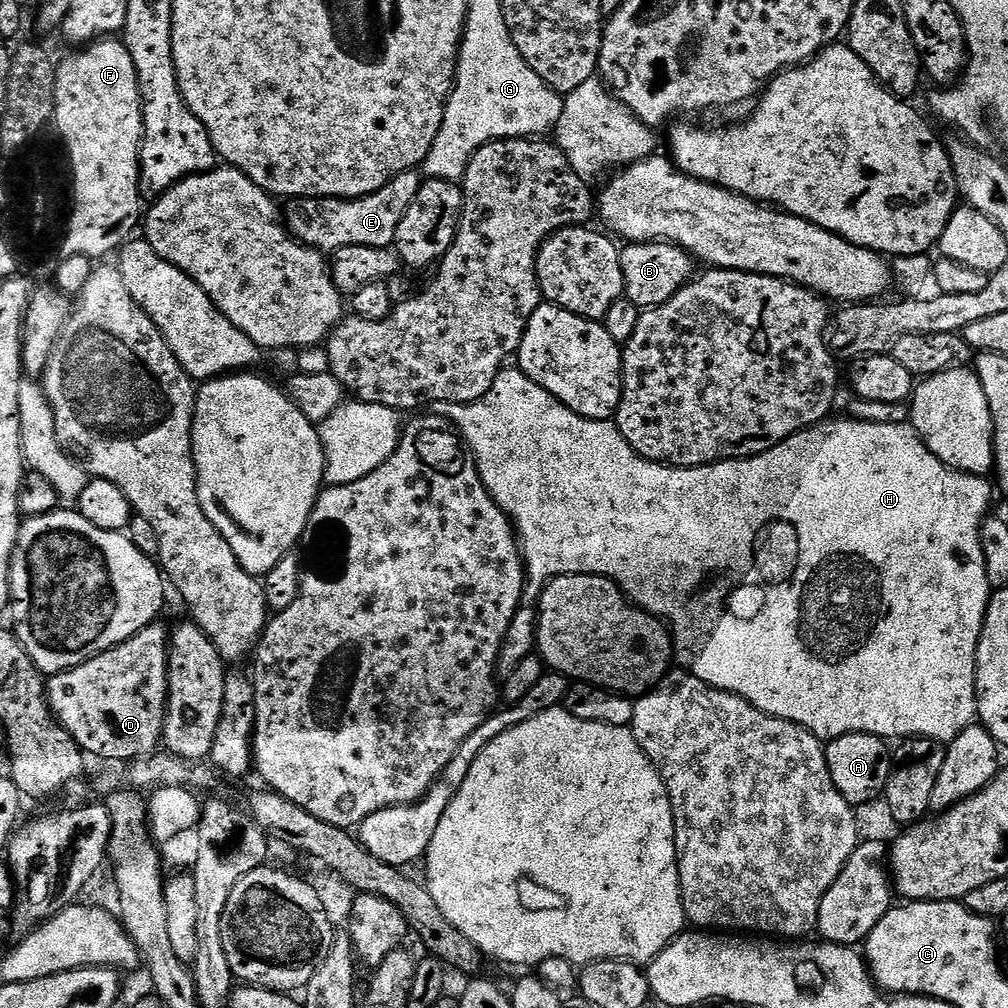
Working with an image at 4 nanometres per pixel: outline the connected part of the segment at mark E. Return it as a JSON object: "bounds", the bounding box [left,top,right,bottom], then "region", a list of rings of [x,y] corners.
{"bounds":[286,171,422,254],"region":[[[419,171],[398,174],[382,190],[356,200],[339,200],[336,196],[305,196],[291,201],[286,208],[286,227],[292,237],[319,252],[331,254],[342,250],[342,246],[374,246],[392,248],[396,243],[398,225],[410,210],[410,202],[418,194],[422,183]]]}

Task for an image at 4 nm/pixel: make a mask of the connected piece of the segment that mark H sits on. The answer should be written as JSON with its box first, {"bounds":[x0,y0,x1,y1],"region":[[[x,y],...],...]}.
{"bounds":[442,367,994,742],"region":[[[505,367],[494,378],[494,386],[480,400],[475,400],[469,404],[446,404],[442,408],[443,415],[447,416],[456,426],[460,433],[460,439],[464,441],[467,449],[472,454],[472,459],[476,462],[476,469],[480,472],[482,482],[486,486],[488,493],[494,498],[494,502],[505,512],[516,529],[516,535],[520,541],[520,554],[524,557],[524,575],[526,577],[526,592],[529,597],[539,597],[544,591],[545,584],[556,576],[601,576],[607,580],[613,580],[636,605],[643,608],[654,617],[664,621],[671,637],[674,649],[674,660],[681,669],[692,673],[694,678],[706,682],[712,688],[717,688],[723,692],[729,692],[735,696],[740,696],[746,702],[753,704],[758,710],[762,710],[767,716],[773,716],[786,722],[794,722],[810,734],[814,734],[822,742],[842,738],[846,734],[855,732],[868,732],[872,736],[889,738],[888,736],[904,736],[903,738],[923,738],[935,740],[937,742],[950,742],[962,730],[966,730],[968,725],[977,719],[976,710],[976,651],[978,642],[982,634],[984,619],[988,613],[988,602],[992,598],[994,591],[992,583],[988,580],[986,570],[986,558],[982,554],[982,542],[980,541],[980,528],[984,525],[986,517],[989,515],[988,507],[992,504],[992,488],[983,476],[971,476],[965,472],[954,470],[941,462],[927,446],[924,439],[917,434],[916,429],[908,424],[895,424],[894,426],[882,426],[874,422],[858,422],[851,418],[844,420],[829,419],[827,422],[815,424],[805,432],[794,434],[786,438],[778,446],[774,446],[765,452],[759,452],[756,456],[749,456],[742,460],[722,460],[714,464],[703,464],[697,468],[670,468],[666,464],[656,464],[653,460],[642,458],[622,438],[619,428],[612,420],[588,420],[584,416],[574,414],[554,394],[550,394],[538,382],[534,382],[520,371],[519,367]]]}

